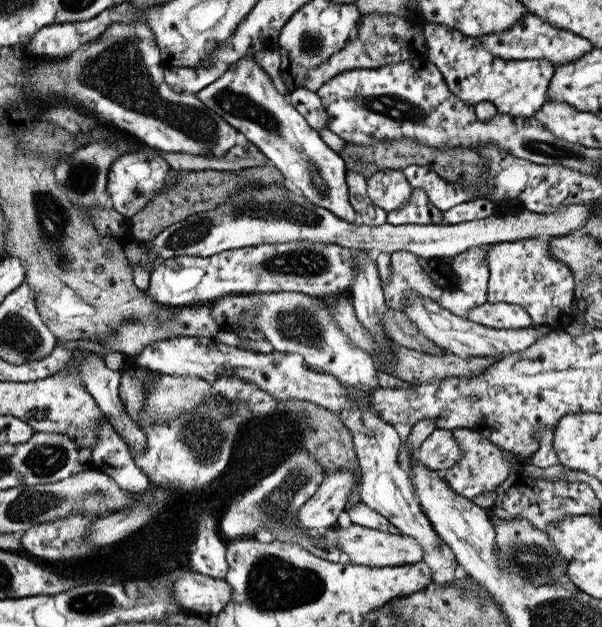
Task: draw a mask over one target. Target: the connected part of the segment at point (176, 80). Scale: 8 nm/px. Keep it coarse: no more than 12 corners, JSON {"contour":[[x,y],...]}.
{"contour":[[223,62],[199,69],[164,66],[171,89],[194,94],[227,68]]}

